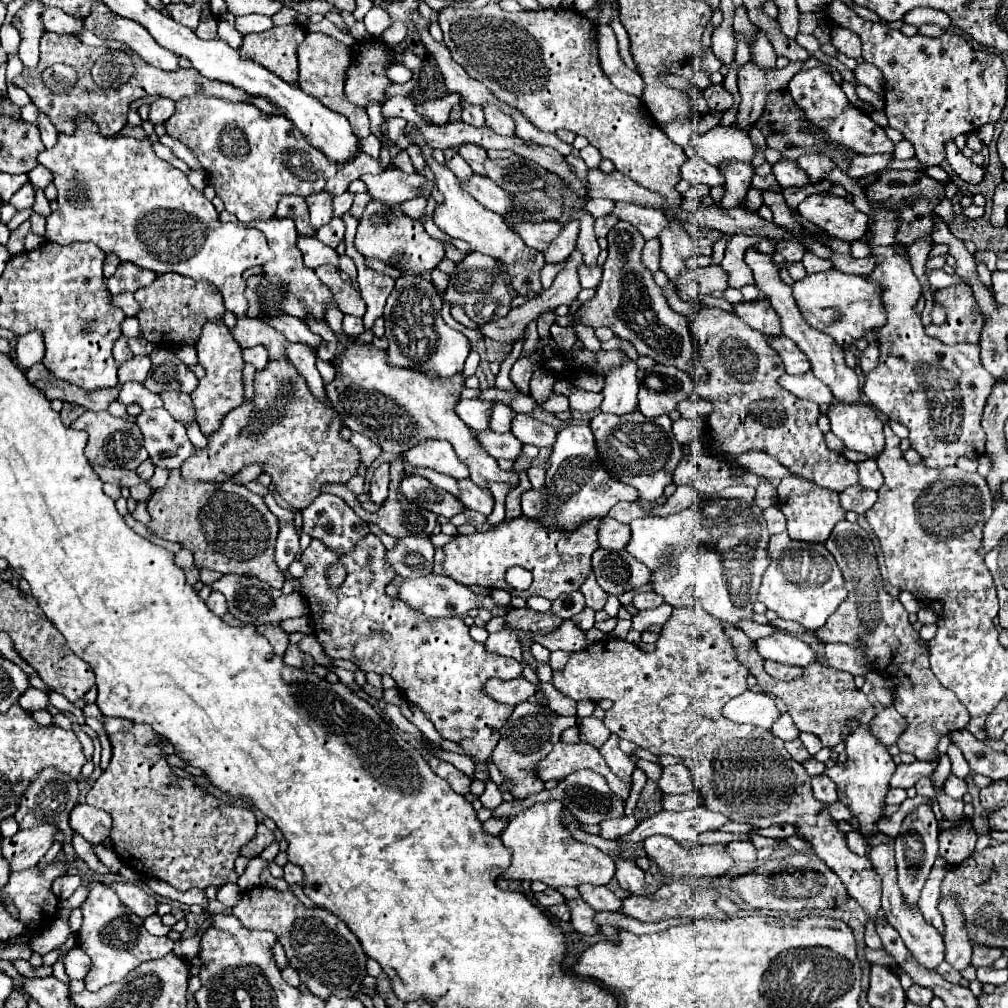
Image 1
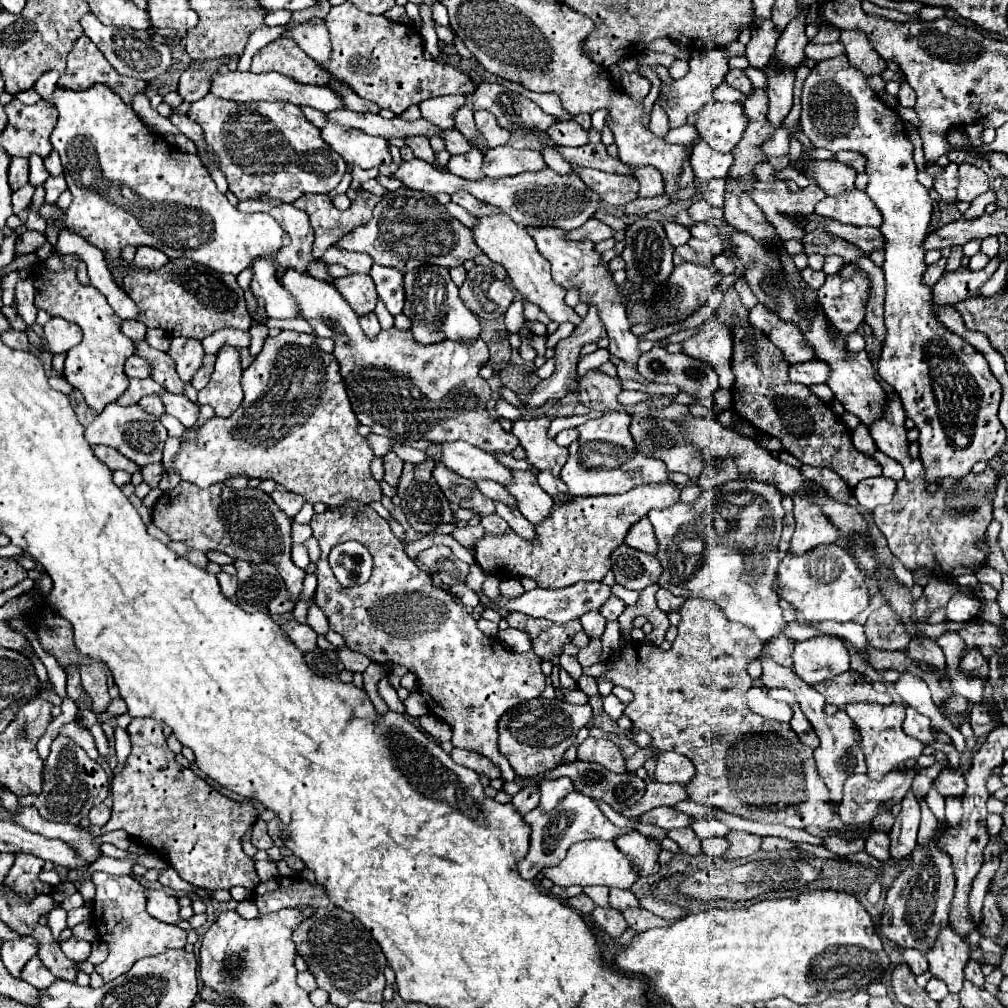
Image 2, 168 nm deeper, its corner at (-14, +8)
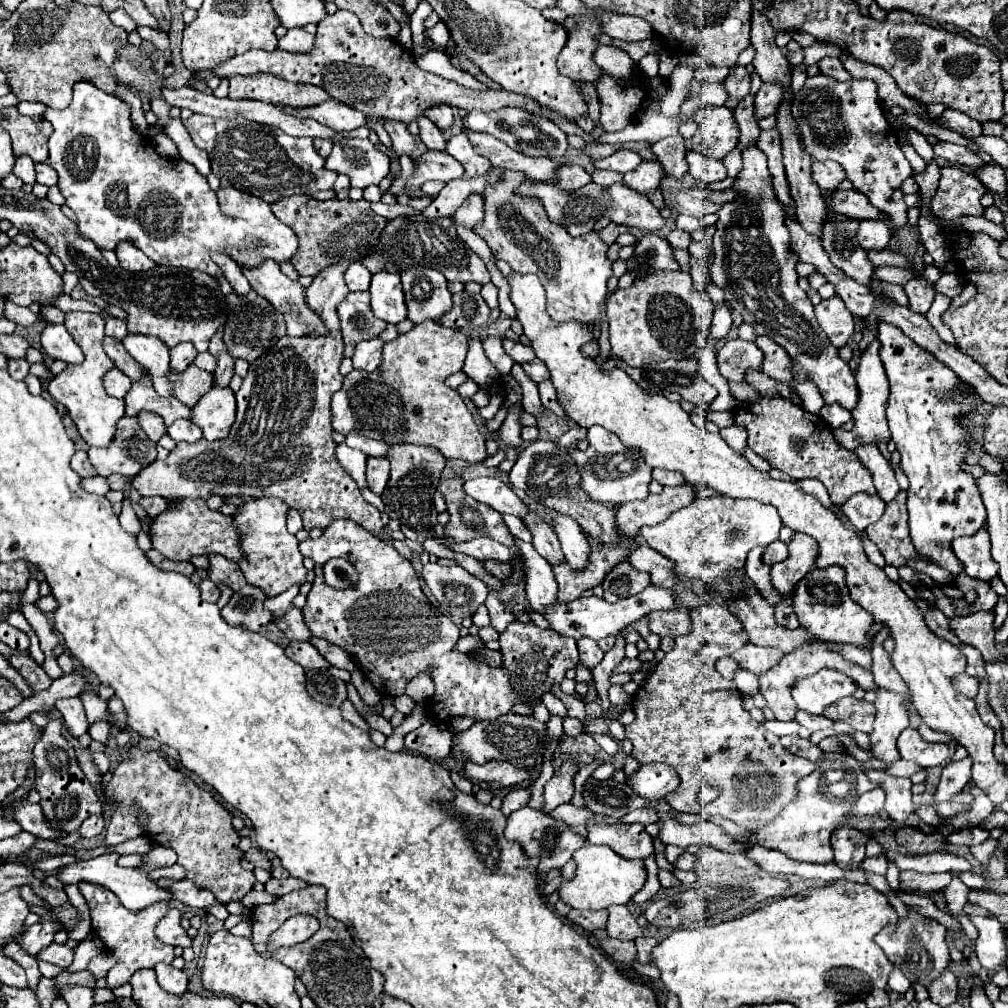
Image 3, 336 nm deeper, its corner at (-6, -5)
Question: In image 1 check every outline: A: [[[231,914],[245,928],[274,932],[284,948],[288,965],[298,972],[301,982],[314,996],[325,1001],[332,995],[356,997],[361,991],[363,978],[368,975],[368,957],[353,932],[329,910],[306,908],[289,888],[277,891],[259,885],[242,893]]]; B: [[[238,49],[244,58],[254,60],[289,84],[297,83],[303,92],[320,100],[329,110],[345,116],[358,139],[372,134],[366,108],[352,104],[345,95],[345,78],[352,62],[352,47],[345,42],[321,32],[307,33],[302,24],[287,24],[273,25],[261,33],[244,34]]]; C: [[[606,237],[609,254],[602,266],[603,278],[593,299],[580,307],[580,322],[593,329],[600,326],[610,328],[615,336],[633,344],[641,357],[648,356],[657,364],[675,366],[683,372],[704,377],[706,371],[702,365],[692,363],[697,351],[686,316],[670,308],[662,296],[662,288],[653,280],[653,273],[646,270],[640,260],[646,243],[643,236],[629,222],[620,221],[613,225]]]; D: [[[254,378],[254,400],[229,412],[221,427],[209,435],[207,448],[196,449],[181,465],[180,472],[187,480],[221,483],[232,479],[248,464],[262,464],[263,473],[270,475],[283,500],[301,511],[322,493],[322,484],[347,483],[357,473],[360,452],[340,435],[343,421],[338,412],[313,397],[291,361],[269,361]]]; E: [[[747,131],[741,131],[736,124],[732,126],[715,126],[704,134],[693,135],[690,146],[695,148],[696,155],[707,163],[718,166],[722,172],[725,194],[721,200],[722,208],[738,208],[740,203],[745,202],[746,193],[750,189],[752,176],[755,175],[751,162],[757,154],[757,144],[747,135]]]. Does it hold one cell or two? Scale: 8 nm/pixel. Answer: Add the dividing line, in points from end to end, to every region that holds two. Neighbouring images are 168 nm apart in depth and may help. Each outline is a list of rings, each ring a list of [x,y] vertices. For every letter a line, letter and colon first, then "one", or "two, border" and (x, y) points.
A: one
B: two, border (308, 33), (296, 48), (298, 69), (296, 82)
C: one
D: one
E: two, border (750, 163), (745, 160), (725, 159), (717, 165)

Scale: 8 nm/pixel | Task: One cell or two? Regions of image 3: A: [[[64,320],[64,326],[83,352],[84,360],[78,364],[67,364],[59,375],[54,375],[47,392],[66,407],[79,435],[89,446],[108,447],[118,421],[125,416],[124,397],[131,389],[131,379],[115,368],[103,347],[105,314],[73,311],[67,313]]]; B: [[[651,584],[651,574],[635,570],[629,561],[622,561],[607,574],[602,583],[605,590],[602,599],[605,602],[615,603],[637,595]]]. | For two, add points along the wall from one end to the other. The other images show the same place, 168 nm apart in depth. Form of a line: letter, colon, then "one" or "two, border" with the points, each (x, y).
A: two, border (114, 368), (102, 378), (102, 384), (111, 396), (123, 399)
B: one

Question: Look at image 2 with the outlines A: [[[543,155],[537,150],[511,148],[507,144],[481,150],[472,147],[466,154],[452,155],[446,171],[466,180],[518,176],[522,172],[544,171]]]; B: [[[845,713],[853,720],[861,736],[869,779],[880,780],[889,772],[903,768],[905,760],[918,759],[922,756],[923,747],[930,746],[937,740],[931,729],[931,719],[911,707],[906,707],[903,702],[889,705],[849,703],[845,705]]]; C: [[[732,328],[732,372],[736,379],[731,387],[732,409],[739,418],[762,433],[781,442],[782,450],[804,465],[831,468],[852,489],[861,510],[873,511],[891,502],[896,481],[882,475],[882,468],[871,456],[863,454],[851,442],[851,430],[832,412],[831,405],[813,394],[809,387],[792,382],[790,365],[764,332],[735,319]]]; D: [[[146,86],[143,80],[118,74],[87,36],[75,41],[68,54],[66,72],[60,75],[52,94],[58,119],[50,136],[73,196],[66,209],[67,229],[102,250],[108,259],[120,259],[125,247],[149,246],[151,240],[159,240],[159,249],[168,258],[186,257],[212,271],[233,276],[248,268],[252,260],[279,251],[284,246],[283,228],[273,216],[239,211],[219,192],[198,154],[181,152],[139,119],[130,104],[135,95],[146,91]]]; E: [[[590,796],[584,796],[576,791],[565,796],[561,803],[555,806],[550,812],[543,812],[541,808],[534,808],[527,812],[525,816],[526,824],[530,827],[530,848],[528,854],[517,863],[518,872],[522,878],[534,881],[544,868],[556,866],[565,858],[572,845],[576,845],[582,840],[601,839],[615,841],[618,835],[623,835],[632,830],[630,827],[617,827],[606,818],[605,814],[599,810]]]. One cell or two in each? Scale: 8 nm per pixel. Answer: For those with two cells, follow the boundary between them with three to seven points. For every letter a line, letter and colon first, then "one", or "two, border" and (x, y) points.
A: two, border (483, 150), (481, 153), (481, 172), (485, 176)
B: two, border (906, 707), (901, 727), (907, 734), (915, 737), (924, 745)
C: two, border (881, 475), (865, 477), (851, 488)
D: two, border (58, 87), (84, 89), (93, 83), (99, 82), (106, 85), (129, 104)
E: one

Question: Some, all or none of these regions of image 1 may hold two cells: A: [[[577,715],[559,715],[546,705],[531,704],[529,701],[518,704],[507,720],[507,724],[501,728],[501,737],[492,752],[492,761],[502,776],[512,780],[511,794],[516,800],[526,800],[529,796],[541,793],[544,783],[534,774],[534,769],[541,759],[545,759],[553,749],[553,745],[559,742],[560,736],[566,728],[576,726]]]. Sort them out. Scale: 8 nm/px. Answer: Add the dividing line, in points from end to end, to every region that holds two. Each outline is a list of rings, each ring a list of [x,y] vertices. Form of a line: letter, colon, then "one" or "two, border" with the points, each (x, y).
A: one

